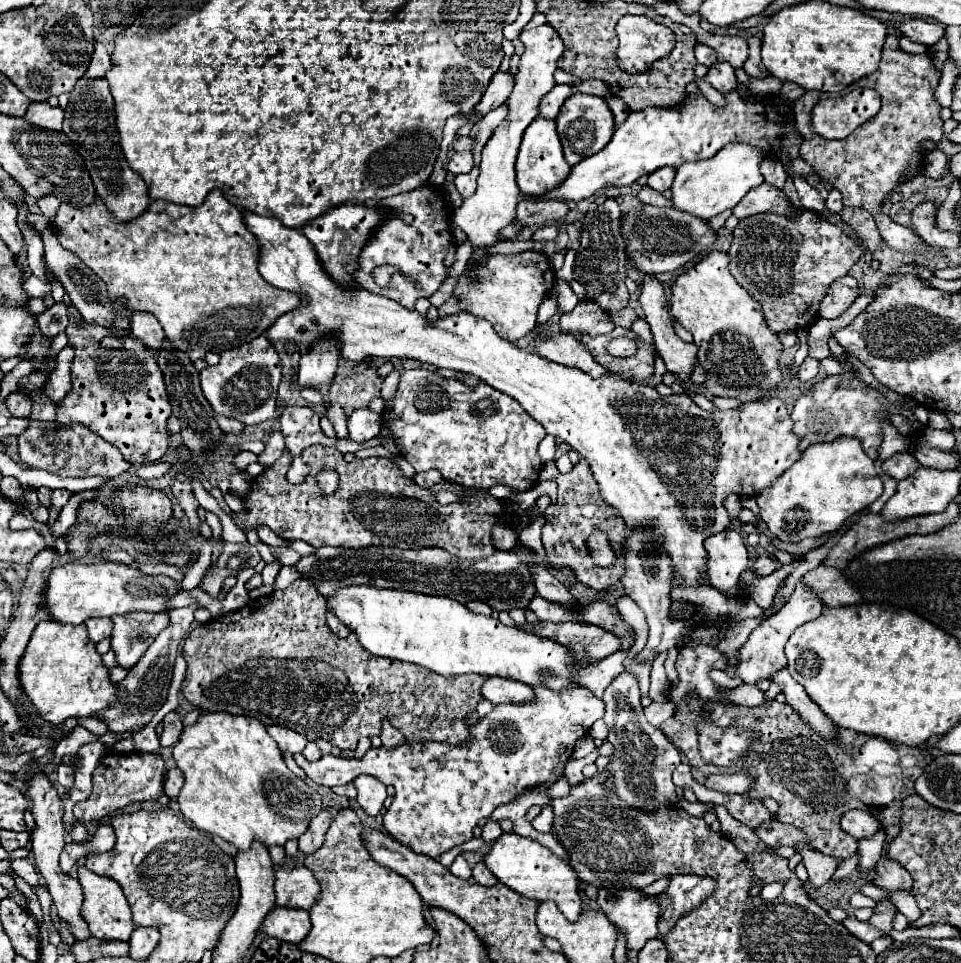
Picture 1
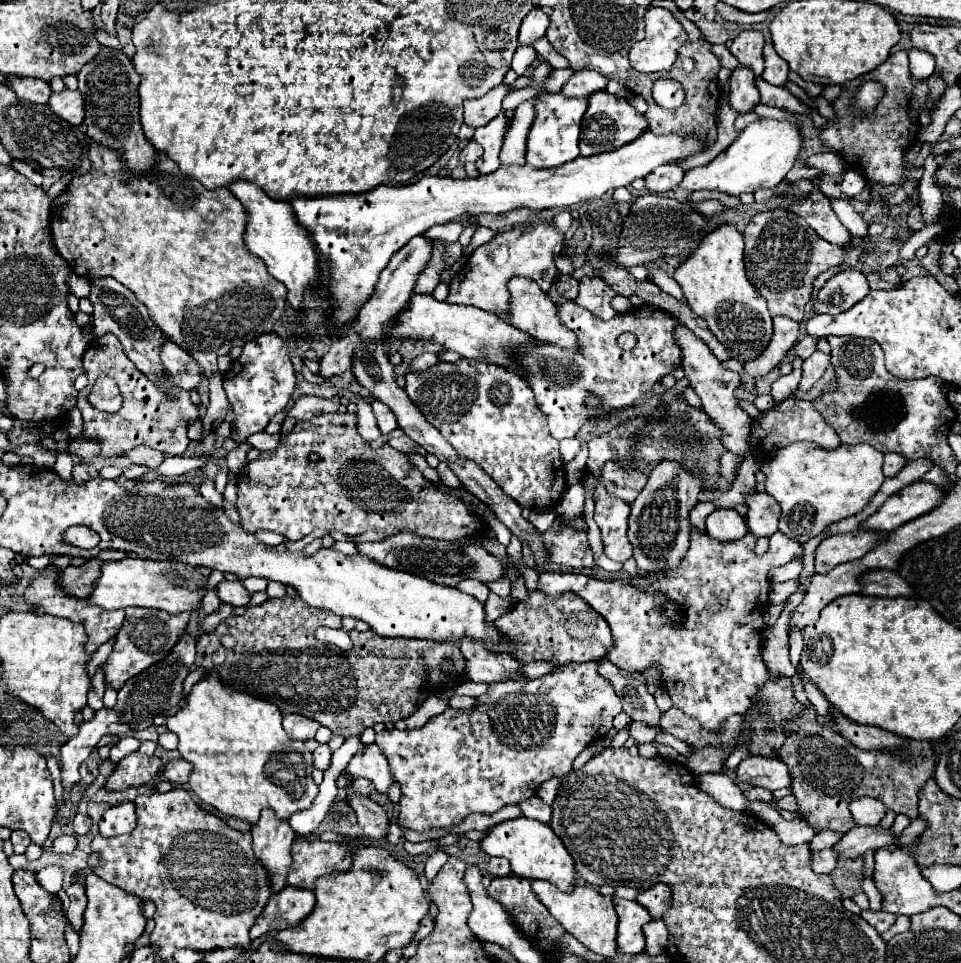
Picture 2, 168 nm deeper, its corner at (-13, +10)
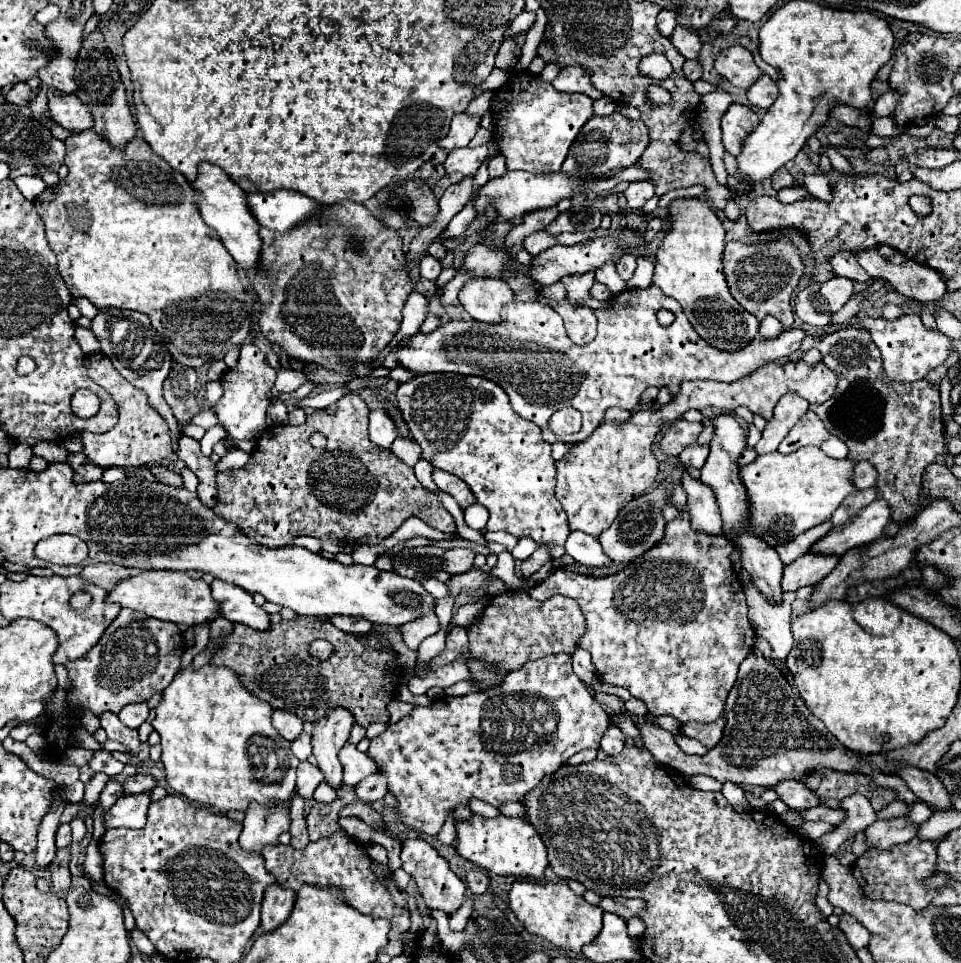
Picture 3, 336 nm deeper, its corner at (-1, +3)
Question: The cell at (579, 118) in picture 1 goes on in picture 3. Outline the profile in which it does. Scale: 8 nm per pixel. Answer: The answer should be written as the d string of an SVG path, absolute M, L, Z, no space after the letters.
M621 115L621 119L593 117L585 123L579 137L573 141L567 159L561 167L563 173L579 173L579 177L609 177L615 169L627 169L639 161L643 151L649 145L649 131L643 121L633 121Z

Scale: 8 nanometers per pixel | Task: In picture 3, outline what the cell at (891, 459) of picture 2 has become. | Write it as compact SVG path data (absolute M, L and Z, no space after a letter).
M859 461L859 463L855 463L855 469L853 469L855 489L865 491L865 489L869 489L869 487L875 485L875 479L877 479L877 471L875 471L875 467L871 467L867 461Z

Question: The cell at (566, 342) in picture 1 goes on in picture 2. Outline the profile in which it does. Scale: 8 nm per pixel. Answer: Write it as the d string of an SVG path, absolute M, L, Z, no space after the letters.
M513 278L509 282L509 290L511 290L509 322L513 326L519 326L519 330L529 332L533 338L539 338L541 342L549 342L565 350L579 350L577 336L571 330L567 330L567 326L563 326L559 312L557 312L557 304L549 300L549 296L543 294L535 282L531 282L529 278Z

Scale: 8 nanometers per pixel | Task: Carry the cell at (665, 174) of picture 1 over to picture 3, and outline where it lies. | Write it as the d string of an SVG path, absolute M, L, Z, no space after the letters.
M635 181L623 191L623 195L627 199L627 207L633 211L639 211L645 205L645 201L649 201L653 197L653 193L655 193L655 189L653 189L651 181Z

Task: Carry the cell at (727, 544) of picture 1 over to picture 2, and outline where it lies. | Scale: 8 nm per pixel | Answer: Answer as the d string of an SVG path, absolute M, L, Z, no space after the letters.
M717 508L707 516L707 534L719 542L735 542L747 534L747 524L733 508Z

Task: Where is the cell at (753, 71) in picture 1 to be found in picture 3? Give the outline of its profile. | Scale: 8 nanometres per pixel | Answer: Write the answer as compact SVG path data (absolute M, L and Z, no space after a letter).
M763 75L753 87L747 89L747 99L757 109L769 109L773 105L773 101L777 99L777 95L779 95L777 85L767 75Z

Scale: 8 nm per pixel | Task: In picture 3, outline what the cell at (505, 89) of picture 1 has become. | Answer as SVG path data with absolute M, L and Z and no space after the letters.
M467 113L455 115L447 137L445 137L443 141L439 141L439 149L451 153L453 149L467 147L469 141L473 139L473 135L475 135L477 129L479 129L479 123L481 123L481 119L479 119L477 115L473 115L473 117L469 117Z

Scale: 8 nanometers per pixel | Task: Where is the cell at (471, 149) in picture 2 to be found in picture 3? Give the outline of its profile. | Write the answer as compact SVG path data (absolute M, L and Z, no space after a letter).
M481 145L477 149L471 147L463 147L463 149L453 149L451 155L447 155L443 167L447 169L447 173L459 171L465 177L475 177L481 163L491 155L491 149L487 145Z

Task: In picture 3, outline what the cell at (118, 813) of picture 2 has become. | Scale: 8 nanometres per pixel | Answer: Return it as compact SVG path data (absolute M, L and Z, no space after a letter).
M151 791L127 795L115 801L115 805L105 815L105 829L129 827L141 829L147 823L147 809L151 805Z

